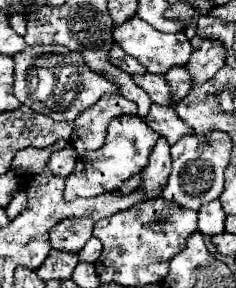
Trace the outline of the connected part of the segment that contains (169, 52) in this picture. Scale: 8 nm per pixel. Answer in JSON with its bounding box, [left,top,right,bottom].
[112,17,192,73]

